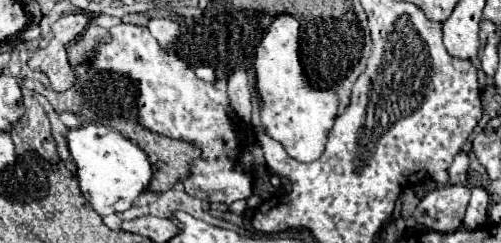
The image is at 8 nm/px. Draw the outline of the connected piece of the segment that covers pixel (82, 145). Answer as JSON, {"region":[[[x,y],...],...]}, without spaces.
{"region":[[[85,122],[81,124],[81,128],[69,128],[65,140],[71,160],[77,166],[81,194],[99,216],[127,210],[133,200],[147,188],[153,176],[147,154],[137,144],[121,136],[117,130],[111,130],[103,124]]]}

